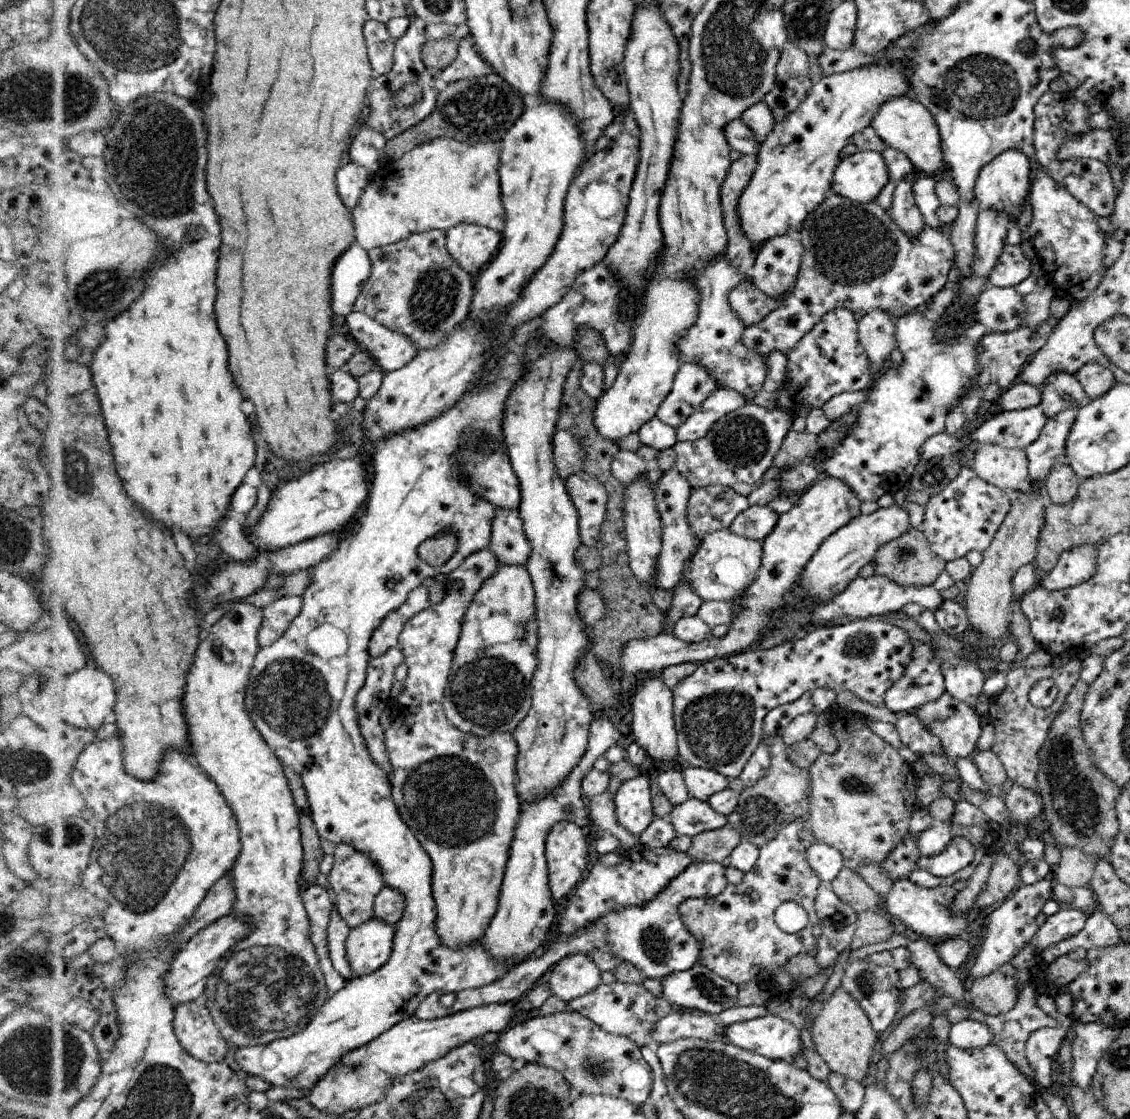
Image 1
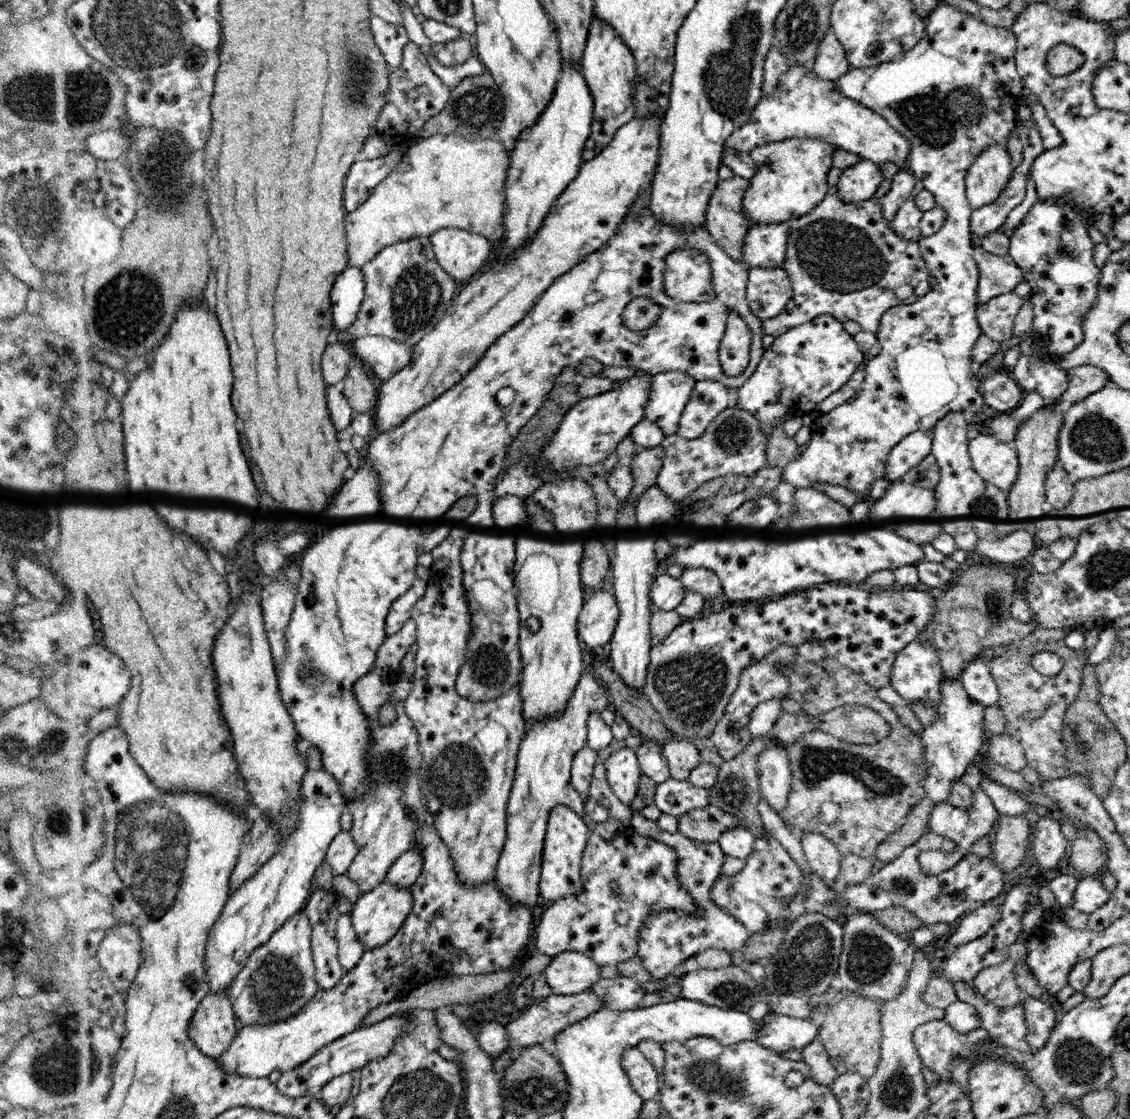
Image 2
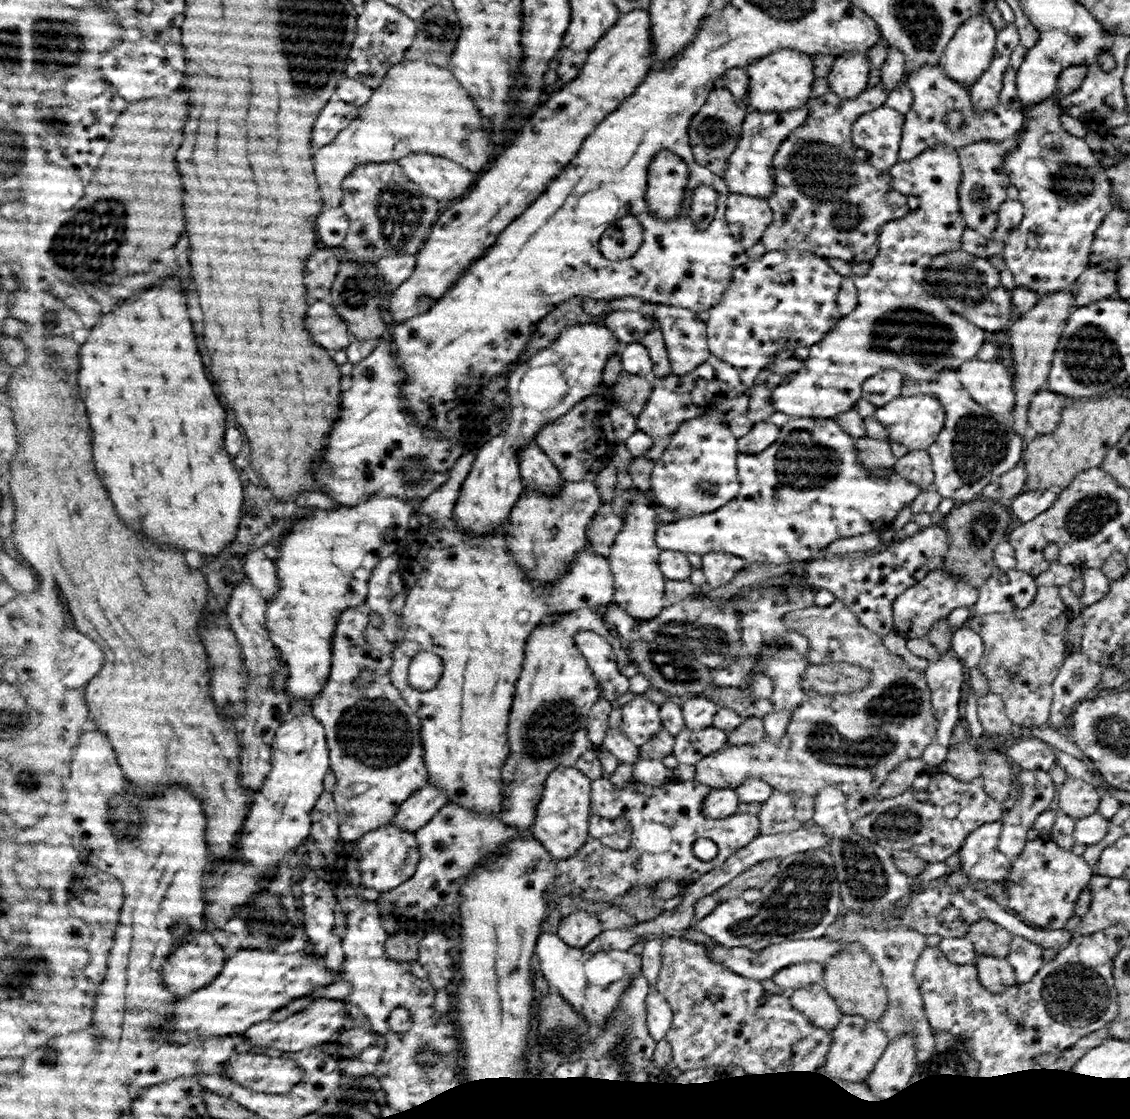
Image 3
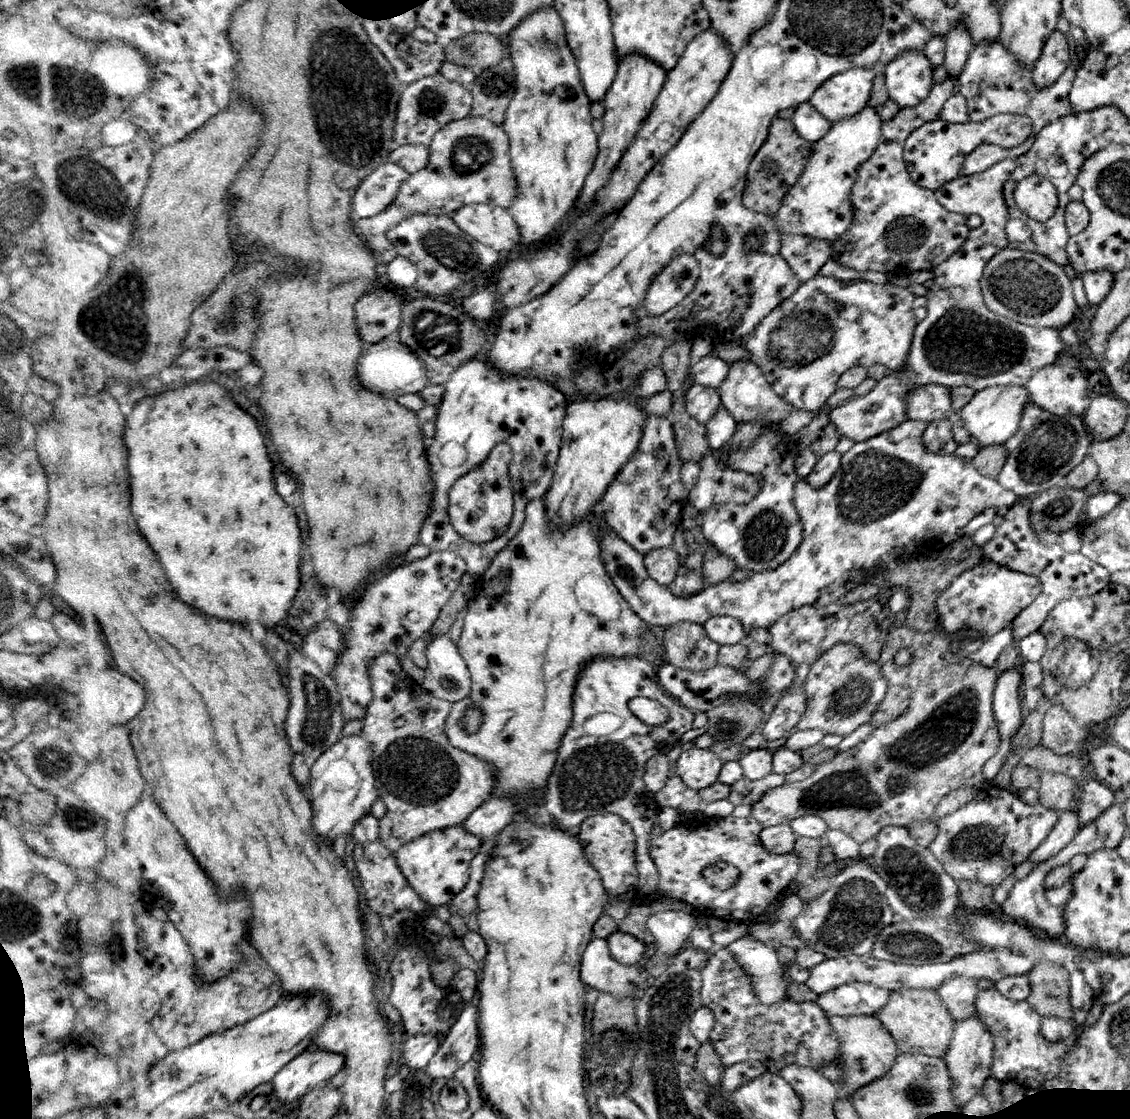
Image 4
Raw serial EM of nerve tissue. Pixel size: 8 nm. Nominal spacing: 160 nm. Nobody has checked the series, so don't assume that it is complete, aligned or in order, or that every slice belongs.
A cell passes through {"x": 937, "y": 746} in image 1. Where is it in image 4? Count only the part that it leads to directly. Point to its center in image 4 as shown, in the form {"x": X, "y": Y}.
{"x": 979, "y": 602}

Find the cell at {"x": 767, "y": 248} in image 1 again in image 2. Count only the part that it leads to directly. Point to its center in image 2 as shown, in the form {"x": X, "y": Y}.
{"x": 770, "y": 289}

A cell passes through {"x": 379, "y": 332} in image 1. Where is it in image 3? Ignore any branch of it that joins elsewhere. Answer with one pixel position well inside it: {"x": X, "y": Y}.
{"x": 394, "y": 270}

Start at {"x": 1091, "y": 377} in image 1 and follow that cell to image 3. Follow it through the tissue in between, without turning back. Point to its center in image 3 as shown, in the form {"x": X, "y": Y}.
{"x": 1099, "y": 283}

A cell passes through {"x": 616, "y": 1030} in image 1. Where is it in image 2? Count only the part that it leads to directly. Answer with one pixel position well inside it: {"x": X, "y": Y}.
{"x": 622, "y": 994}

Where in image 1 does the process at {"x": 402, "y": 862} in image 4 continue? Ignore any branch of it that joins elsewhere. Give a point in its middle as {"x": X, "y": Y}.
{"x": 370, "y": 946}

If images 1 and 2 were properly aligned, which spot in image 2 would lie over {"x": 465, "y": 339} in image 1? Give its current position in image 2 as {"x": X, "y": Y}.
{"x": 447, "y": 355}

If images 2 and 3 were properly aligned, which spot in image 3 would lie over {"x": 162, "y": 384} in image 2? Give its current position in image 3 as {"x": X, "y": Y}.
{"x": 120, "y": 306}

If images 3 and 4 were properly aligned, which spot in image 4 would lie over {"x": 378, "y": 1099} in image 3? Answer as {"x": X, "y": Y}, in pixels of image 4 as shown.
{"x": 426, "y": 1115}

